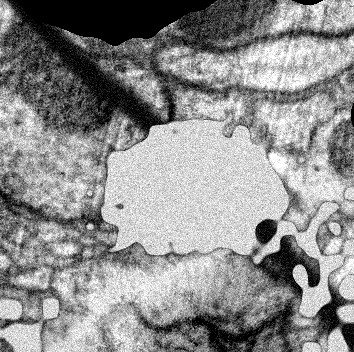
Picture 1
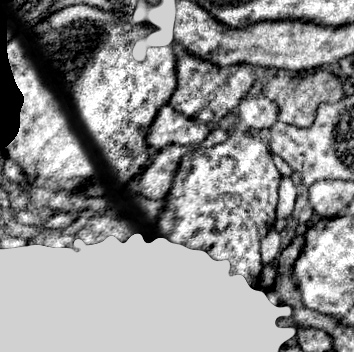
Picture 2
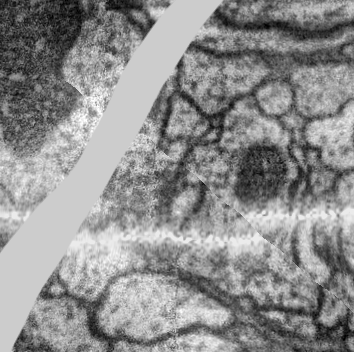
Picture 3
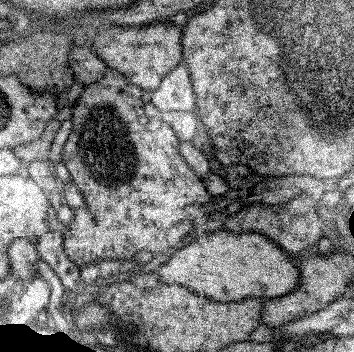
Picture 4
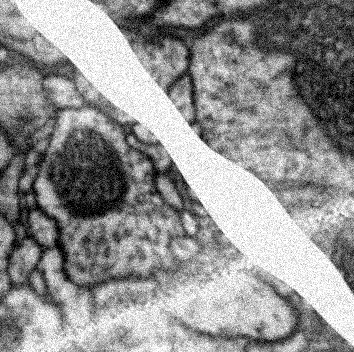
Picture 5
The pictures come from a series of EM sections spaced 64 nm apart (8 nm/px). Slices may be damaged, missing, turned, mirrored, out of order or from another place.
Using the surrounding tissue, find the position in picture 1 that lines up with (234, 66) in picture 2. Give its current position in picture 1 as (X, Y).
(230, 93)

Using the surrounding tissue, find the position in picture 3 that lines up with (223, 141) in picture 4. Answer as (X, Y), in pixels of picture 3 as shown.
(158, 186)

